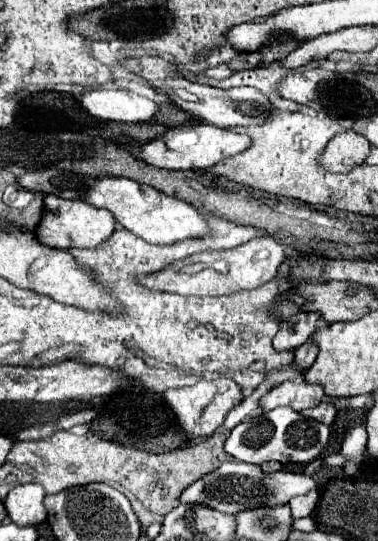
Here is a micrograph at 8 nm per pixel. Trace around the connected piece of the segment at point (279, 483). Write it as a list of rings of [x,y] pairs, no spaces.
[[[223,462],[219,468],[215,468],[211,474],[205,474],[203,478],[195,480],[191,486],[183,490],[183,496],[179,496],[181,504],[201,504],[225,514],[237,514],[241,510],[257,508],[257,506],[277,506],[287,504],[293,496],[307,494],[309,490],[317,490],[317,482],[313,478],[305,478],[303,474],[293,472],[273,472],[267,474],[255,464],[245,462]]]

